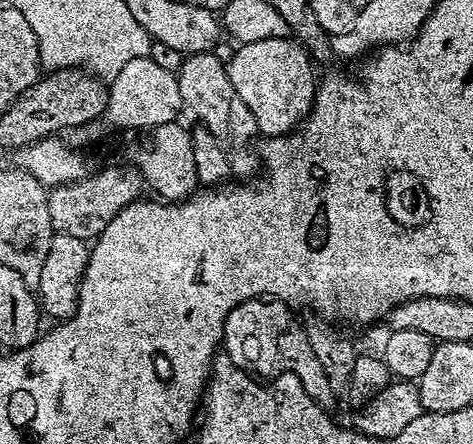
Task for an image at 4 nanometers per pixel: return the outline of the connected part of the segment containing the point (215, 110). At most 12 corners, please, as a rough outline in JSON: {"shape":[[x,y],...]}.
{"shape":[[213,51],[177,70],[180,98],[235,177],[256,172],[252,110]]}

